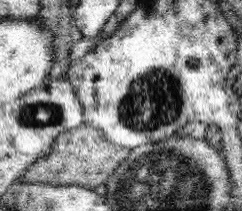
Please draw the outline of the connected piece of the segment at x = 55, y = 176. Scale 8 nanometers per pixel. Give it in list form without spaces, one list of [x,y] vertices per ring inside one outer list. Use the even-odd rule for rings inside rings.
[[[83,124],[81,127],[59,134],[47,155],[33,162],[21,178],[22,181],[29,183],[75,183],[93,189],[97,185],[103,185],[117,167],[129,157],[129,153],[131,150],[109,142],[102,131]]]

